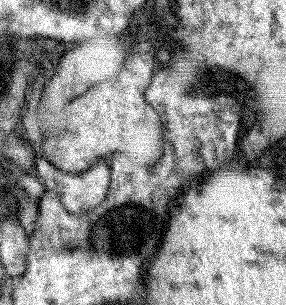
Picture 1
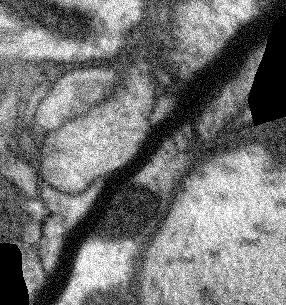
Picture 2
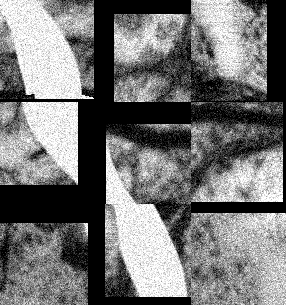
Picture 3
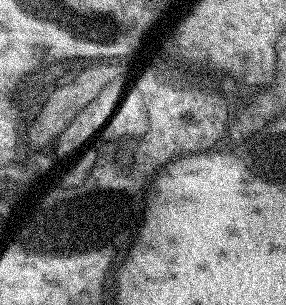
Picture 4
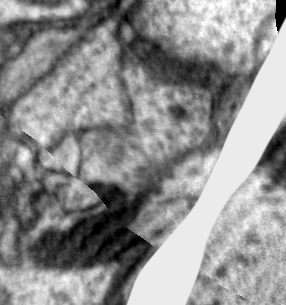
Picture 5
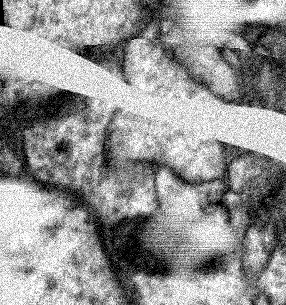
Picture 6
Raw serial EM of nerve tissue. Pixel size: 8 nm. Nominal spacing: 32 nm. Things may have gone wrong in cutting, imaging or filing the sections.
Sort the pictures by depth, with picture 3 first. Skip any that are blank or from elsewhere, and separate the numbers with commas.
3, 1, 2, 6, 5, 4

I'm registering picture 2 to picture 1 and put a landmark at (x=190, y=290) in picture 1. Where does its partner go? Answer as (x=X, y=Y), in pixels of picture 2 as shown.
(x=185, y=264)

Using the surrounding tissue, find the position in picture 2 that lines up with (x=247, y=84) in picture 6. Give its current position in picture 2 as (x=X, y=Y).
(x=22, y=117)

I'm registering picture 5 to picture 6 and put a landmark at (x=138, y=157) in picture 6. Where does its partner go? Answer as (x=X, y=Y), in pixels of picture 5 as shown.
(x=94, y=126)

